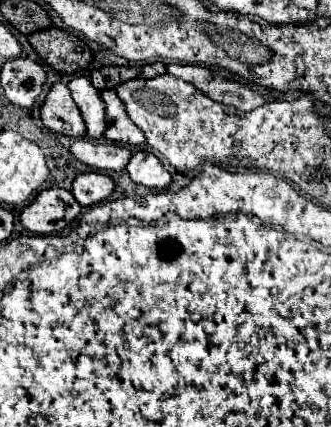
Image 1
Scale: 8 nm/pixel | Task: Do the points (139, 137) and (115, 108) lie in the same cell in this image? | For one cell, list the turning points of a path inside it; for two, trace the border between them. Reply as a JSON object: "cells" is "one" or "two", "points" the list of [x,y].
{"cells":"one","points":[[124,124]]}

